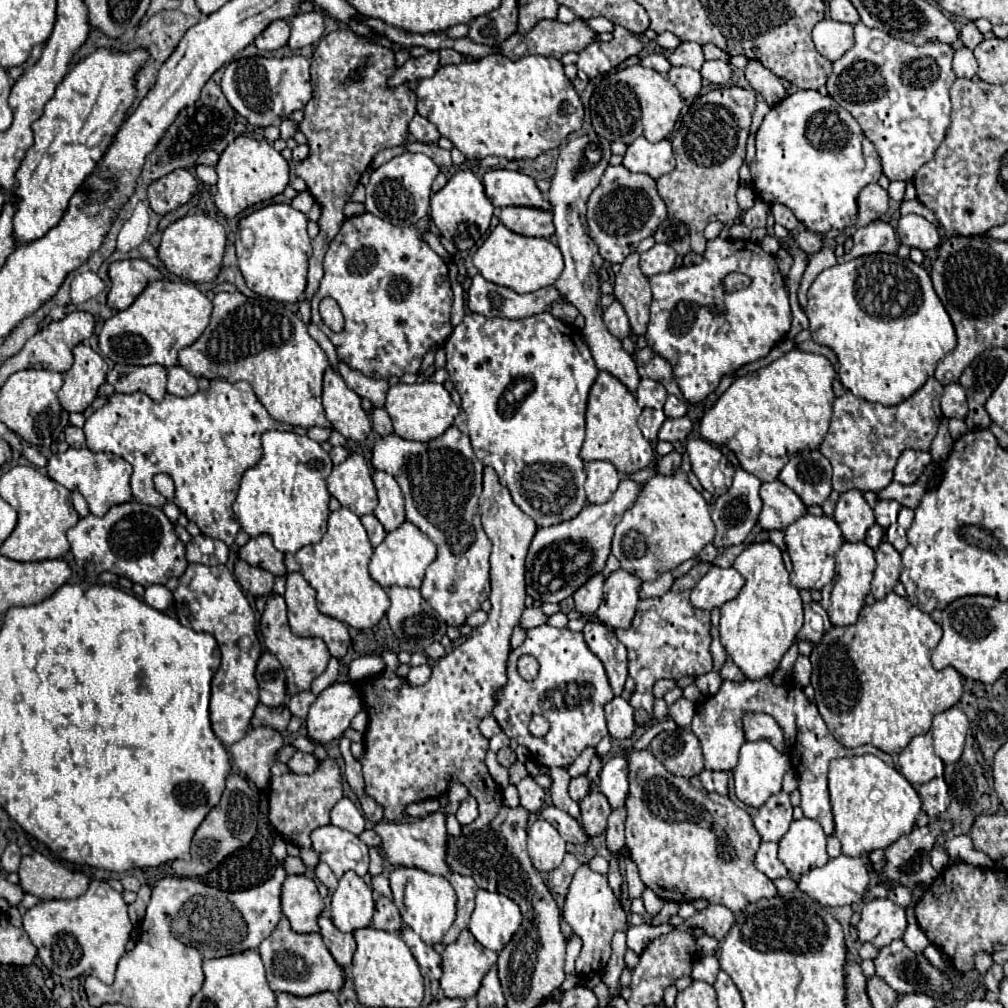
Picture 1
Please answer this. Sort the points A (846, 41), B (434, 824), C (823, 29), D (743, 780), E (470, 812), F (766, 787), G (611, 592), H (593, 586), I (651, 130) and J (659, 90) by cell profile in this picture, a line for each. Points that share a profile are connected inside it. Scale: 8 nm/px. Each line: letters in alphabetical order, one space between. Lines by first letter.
A C
B
D F
E
G
H
I J

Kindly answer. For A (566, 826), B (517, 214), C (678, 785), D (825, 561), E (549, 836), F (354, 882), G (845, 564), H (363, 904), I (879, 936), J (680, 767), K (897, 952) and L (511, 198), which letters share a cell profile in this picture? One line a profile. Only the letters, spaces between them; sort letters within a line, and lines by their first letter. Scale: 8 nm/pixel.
A
B
C
D
E
F H
G
I
J
K
L

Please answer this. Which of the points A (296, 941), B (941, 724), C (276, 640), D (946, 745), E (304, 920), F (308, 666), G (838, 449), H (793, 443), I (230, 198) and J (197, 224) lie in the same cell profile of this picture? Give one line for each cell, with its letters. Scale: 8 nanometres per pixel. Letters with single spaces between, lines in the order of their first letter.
A
B D
C F
E
G
H
I
J

